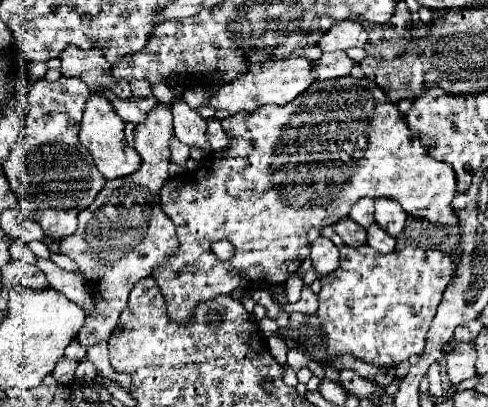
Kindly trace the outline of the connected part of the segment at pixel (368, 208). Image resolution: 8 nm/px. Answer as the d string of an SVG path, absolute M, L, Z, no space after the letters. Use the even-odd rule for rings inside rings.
M365 197L365 199L359 199L359 201L353 205L353 209L351 209L351 215L349 215L349 217L351 217L355 223L359 223L361 227L369 227L371 223L375 223L373 213L375 213L373 201Z

